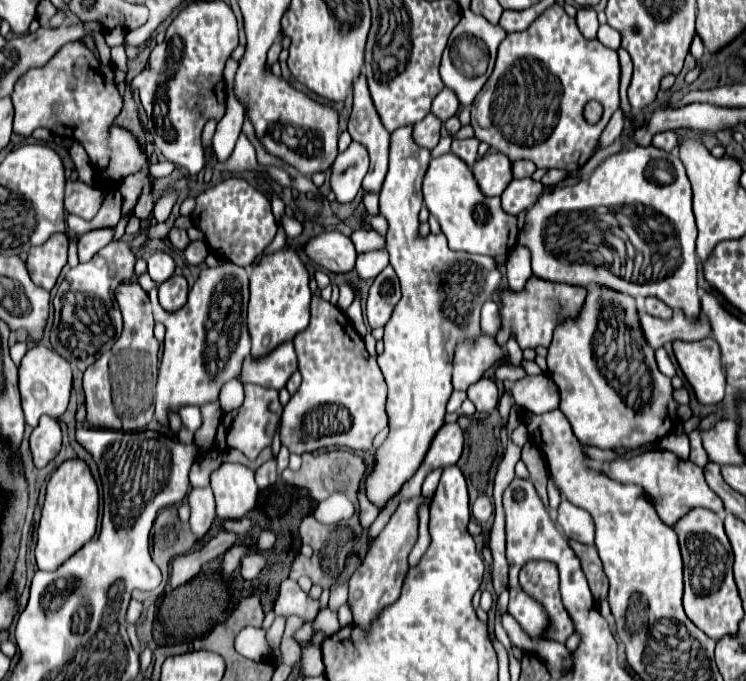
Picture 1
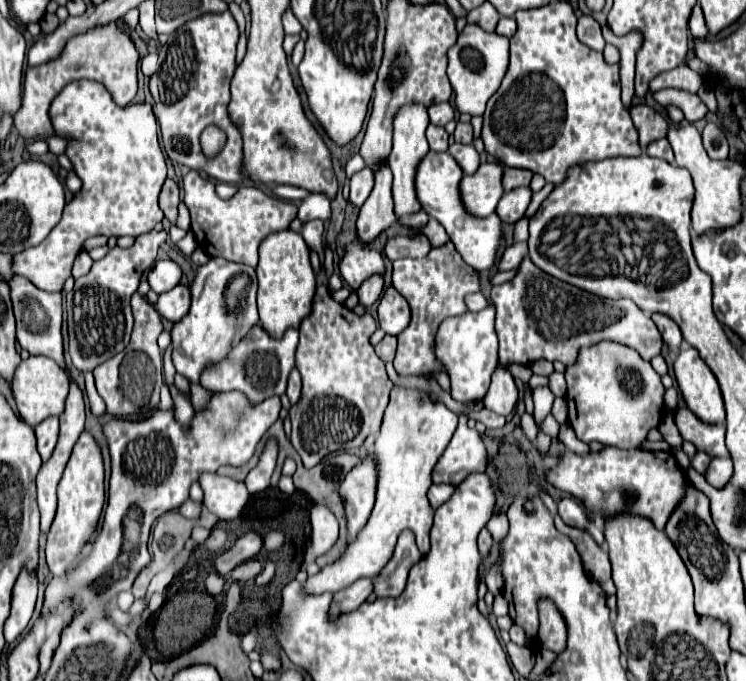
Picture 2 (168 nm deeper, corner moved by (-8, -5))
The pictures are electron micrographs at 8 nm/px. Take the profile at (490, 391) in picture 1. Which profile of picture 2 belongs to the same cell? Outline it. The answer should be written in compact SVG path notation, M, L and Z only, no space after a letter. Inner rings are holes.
M529 257L519 265L519 273L513 281L495 285L491 301L497 309L495 329L499 335L499 367L493 373L491 387L483 397L483 405L497 415L509 415L517 403L517 387L509 371L503 371L507 363L533 363L537 359L573 363L577 349L593 345L603 339L621 341L641 353L647 361L661 353L663 341L651 315L641 311L629 299L603 299L587 293L579 287L563 283L541 269L537 269Z

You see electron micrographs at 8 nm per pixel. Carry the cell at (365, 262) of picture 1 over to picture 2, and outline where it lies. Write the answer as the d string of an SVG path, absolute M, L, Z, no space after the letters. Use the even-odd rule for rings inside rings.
M371 275L367 281L363 281L363 285L357 289L359 295L359 303L369 307L373 305L383 293L383 277L381 275Z

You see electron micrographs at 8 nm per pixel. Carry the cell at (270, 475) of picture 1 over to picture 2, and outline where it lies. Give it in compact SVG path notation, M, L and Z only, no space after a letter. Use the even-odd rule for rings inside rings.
M271 441L271 443L267 443L267 447L265 447L261 459L259 459L259 465L245 479L249 493L261 493L261 491L269 489L271 475L275 471L275 459L277 459L277 447Z

